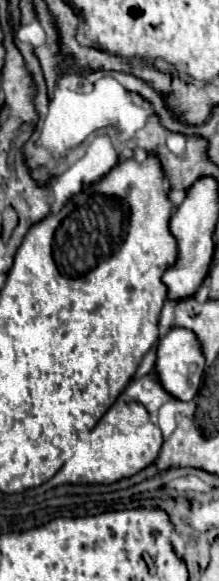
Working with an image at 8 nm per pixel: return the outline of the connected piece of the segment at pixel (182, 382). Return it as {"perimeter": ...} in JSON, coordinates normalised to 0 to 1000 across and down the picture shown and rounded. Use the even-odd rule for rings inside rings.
{"perimeter":[[[781,565],[763,578],[744,578],[717,592],[717,620],[708,620],[708,640],[744,661],[744,668],[817,685],[817,688],[881,688],[890,675],[909,675],[909,661],[927,651],[927,596],[909,585],[890,585],[890,571],[863,565]]]}

